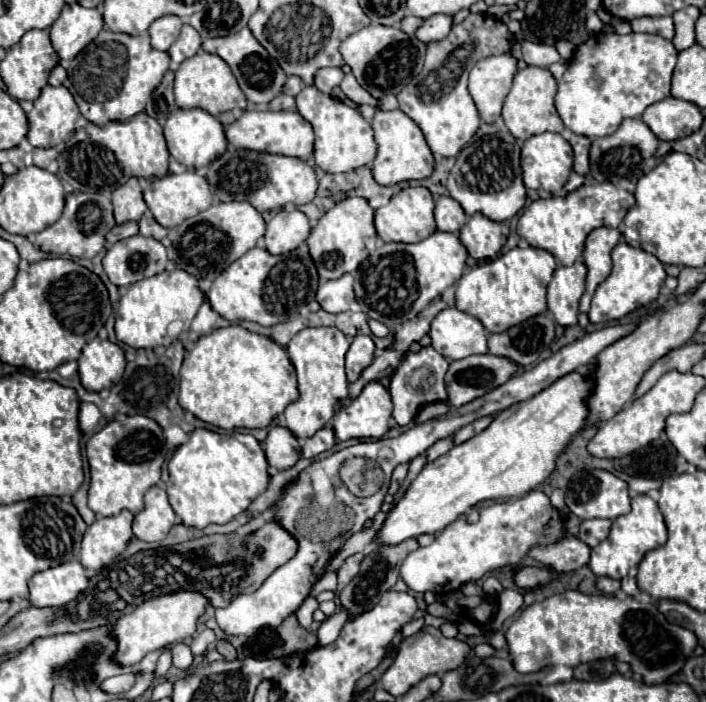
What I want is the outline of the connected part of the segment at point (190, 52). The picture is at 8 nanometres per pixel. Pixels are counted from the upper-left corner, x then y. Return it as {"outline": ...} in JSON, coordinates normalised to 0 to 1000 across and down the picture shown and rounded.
{"outline":[[[268,34],[259,37],[254,54],[245,60],[245,66],[239,68],[239,80],[245,85],[245,91],[256,91],[259,85],[276,80],[276,74],[285,68],[285,51],[276,40],[271,40]]]}

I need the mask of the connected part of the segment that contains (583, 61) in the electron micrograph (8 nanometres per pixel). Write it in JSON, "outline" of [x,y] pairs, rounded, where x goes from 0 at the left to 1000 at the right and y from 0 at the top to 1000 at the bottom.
{"outline":[[[851,46],[846,51],[837,51],[831,60],[826,60],[814,71],[812,83],[806,85],[800,105],[792,114],[792,128],[786,137],[786,154],[789,154],[792,165],[797,168],[800,179],[806,185],[812,185],[814,191],[831,194],[837,199],[851,197],[851,194],[863,194],[877,182],[877,177],[885,168],[908,165],[919,148],[933,145],[933,142],[948,137],[950,105],[953,105],[956,88],[959,88],[956,66],[950,63],[950,57],[942,57],[931,48],[899,48],[899,46],[894,46],[894,48],[877,51],[871,46],[865,46],[865,48]]]}

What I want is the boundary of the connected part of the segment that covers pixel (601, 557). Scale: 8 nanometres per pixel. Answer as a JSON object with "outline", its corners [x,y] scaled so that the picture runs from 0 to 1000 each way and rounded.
{"outline":[[[905,704],[894,709],[894,729],[871,738],[865,746],[863,764],[837,783],[834,809],[843,821],[863,821],[863,823],[880,826],[891,818],[894,809],[902,809],[902,803],[919,783],[939,778],[942,769],[945,769],[945,752],[931,724],[931,715],[916,704]]]}

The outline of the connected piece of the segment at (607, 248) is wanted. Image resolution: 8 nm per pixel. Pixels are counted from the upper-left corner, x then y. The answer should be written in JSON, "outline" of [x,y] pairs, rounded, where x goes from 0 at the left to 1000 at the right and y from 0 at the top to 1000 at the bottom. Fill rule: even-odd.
{"outline":[[[843,325],[831,342],[826,356],[826,373],[831,379],[831,399],[829,399],[829,422],[823,425],[823,444],[834,444],[837,422],[843,410],[865,390],[865,356],[877,345],[880,333],[871,325]]]}

